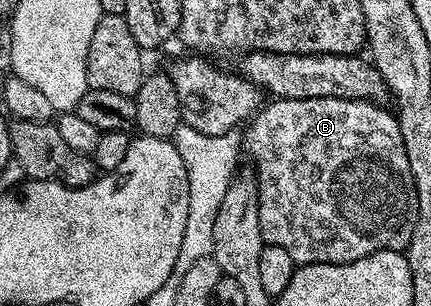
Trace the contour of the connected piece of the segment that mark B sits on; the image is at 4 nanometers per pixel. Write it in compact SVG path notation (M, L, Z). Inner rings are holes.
M280 98L267 101L245 130L244 150L254 161L265 245L288 248L296 264L344 264L372 252L406 250L415 222L414 182L398 122L386 106L339 98Z

